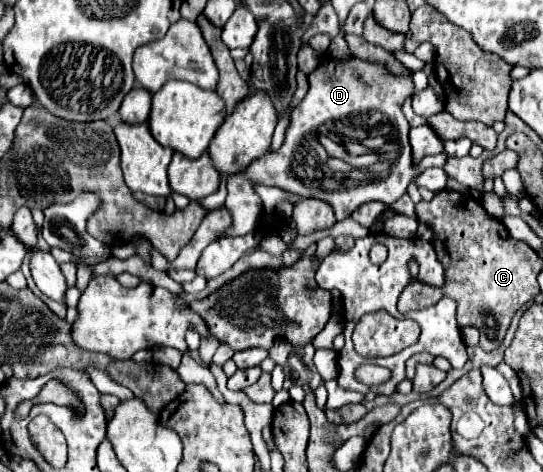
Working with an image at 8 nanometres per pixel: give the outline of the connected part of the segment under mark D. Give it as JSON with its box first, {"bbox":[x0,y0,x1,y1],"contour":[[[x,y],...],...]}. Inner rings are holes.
{"bbox":[151,59,447,272],"contour":[[[331,59],[331,61],[323,61],[317,67],[317,71],[309,74],[308,82],[309,89],[305,99],[293,109],[291,123],[285,131],[285,141],[279,147],[279,151],[269,151],[269,153],[265,153],[265,157],[257,157],[257,161],[253,161],[253,165],[249,165],[249,169],[245,169],[243,175],[239,175],[239,177],[233,175],[228,178],[225,207],[229,209],[229,213],[227,213],[225,207],[209,211],[205,221],[199,225],[193,239],[189,241],[189,245],[185,245],[179,251],[175,261],[166,261],[158,251],[153,249],[151,251],[151,264],[156,270],[167,272],[169,269],[195,269],[201,251],[211,241],[215,241],[223,229],[225,229],[225,233],[221,233],[221,237],[229,237],[229,235],[237,237],[237,235],[247,235],[247,233],[255,231],[257,223],[259,223],[259,217],[261,217],[261,207],[259,207],[259,195],[253,191],[253,183],[273,185],[273,187],[281,187],[289,193],[295,193],[299,197],[315,197],[315,199],[327,201],[333,207],[337,221],[343,221],[345,217],[349,217],[353,213],[353,209],[357,209],[363,203],[369,203],[369,201],[381,201],[385,205],[395,203],[399,197],[403,197],[407,193],[409,183],[419,173],[423,173],[427,167],[443,167],[445,165],[445,161],[447,161],[445,153],[439,153],[435,159],[425,159],[425,161],[419,161],[419,163],[413,161],[413,153],[411,153],[411,145],[409,145],[409,123],[407,123],[405,115],[401,113],[401,105],[405,101],[405,97],[413,93],[411,77],[387,75],[387,71],[381,65],[367,63],[367,61],[361,61],[361,59],[351,59],[349,63],[339,63],[339,61]],[[319,131],[329,131],[331,139],[335,139],[341,145],[359,143],[359,145],[367,147],[371,153],[377,153],[379,161],[375,161],[371,167],[353,167],[353,165],[347,165],[341,159],[333,159],[333,157],[327,155],[325,147],[319,143]]]}

